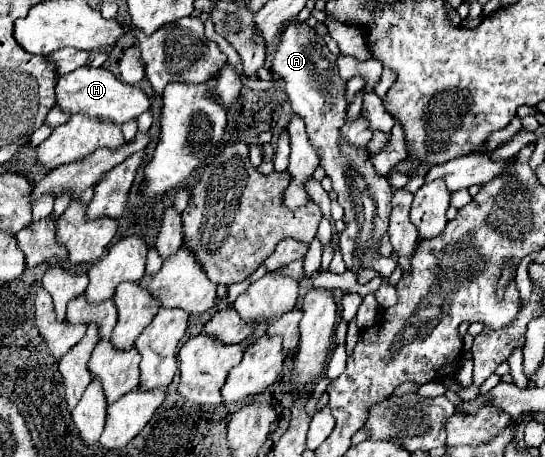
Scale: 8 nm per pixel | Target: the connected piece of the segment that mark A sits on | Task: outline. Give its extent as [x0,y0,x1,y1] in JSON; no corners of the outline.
[272,22,396,278]

